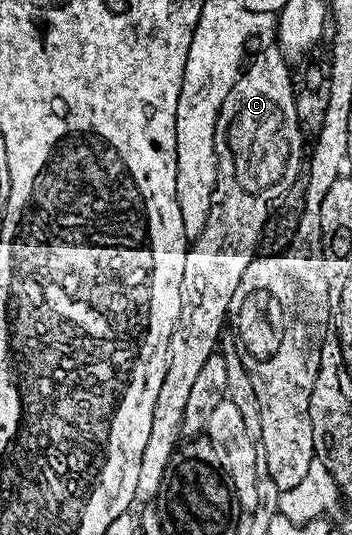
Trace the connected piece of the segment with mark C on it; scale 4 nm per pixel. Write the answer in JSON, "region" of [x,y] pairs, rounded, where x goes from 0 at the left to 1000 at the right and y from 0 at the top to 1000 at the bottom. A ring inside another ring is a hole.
{"region":[[[770,101],[770,108],[707,110],[705,121],[659,157],[648,179],[636,179],[636,194],[619,211],[608,249],[619,333],[608,340],[608,363],[597,368],[591,411],[568,441],[537,454],[523,486],[523,523],[511,523],[511,591],[483,630],[466,718],[455,718],[455,733],[443,738],[443,755],[432,766],[432,809],[420,815],[418,836],[409,837],[398,899],[386,905],[386,933],[395,940],[415,938],[446,923],[452,929],[463,914],[460,893],[472,888],[472,871],[511,826],[506,819],[517,811],[523,761],[534,757],[545,716],[568,697],[568,688],[580,688],[591,665],[602,665],[622,652],[625,634],[648,602],[659,546],[670,546],[670,531],[682,531],[693,501],[705,501],[705,493],[727,480],[733,443],[744,437],[750,419],[781,387],[810,372],[818,351],[830,351],[830,344],[864,318],[864,256],[844,228],[841,187],[827,153],[830,131],[798,101]]]}

